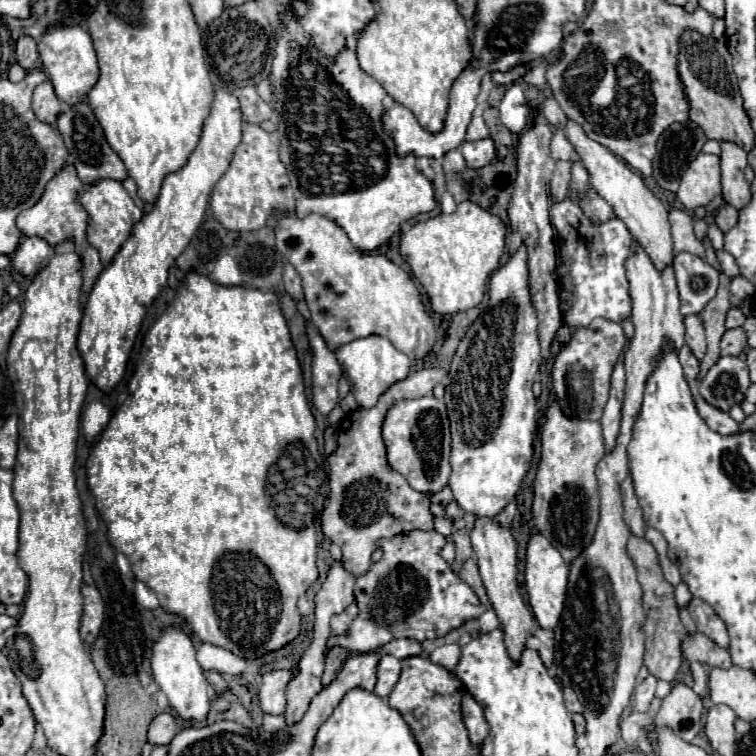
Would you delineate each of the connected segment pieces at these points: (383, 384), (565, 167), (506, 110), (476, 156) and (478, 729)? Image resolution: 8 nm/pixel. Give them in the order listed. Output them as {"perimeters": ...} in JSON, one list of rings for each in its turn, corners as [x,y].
{"perimeters":[[[[366,336],[366,338],[352,340],[344,346],[338,346],[334,350],[334,354],[342,366],[342,372],[352,388],[352,394],[354,394],[358,406],[362,406],[362,408],[374,406],[374,402],[378,402],[382,392],[386,392],[394,382],[404,380],[408,376],[410,366],[412,366],[410,358],[406,354],[402,354],[400,350],[396,350],[392,346],[392,342],[382,336]]],[[[556,162],[556,170],[554,170],[554,176],[550,180],[552,198],[562,198],[562,194],[568,190],[568,184],[570,184],[570,168],[572,168],[570,162]]],[[[516,82],[506,90],[504,100],[500,102],[500,120],[514,134],[520,134],[526,128],[528,104],[524,98],[524,86],[522,84]]],[[[484,138],[484,140],[476,140],[476,142],[464,142],[460,146],[462,154],[464,154],[464,160],[466,160],[466,166],[468,168],[482,168],[486,164],[490,164],[490,160],[496,156],[496,150],[494,150],[494,142],[490,138]]],[[[464,694],[464,698],[462,698],[462,714],[464,714],[464,724],[470,732],[470,740],[474,744],[482,744],[482,740],[490,732],[490,726],[484,718],[482,706],[470,694]]]]}

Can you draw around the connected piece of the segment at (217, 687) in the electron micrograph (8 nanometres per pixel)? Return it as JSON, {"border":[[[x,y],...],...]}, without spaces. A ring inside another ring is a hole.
{"border":[[[206,672],[206,680],[212,684],[216,696],[222,696],[226,692],[226,688],[228,688],[226,682],[224,682],[224,678],[218,672]]]}

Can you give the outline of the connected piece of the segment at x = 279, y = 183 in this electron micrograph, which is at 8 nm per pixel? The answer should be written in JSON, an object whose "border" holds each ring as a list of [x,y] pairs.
{"border":[[[242,124],[242,142],[234,150],[230,168],[216,182],[212,190],[210,208],[214,218],[226,230],[234,230],[234,232],[254,232],[266,226],[268,216],[274,210],[278,212],[294,210],[294,192],[288,180],[286,166],[280,160],[278,144],[260,126]]]}

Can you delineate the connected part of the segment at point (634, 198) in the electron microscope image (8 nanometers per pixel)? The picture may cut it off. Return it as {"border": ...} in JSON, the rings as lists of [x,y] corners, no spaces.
{"border":[[[566,120],[564,124],[564,134],[568,138],[568,142],[576,148],[592,186],[596,188],[596,192],[600,194],[600,198],[604,198],[616,218],[620,218],[626,228],[630,230],[630,234],[634,234],[634,238],[638,240],[638,244],[644,248],[644,252],[650,256],[652,264],[658,270],[664,270],[668,266],[672,266],[674,262],[674,250],[672,250],[672,236],[670,236],[670,222],[668,222],[668,208],[662,204],[662,200],[658,196],[654,196],[654,192],[644,184],[642,176],[636,174],[634,170],[630,170],[616,154],[612,154],[606,146],[598,144],[596,140],[588,138],[584,128],[572,120]]]}

